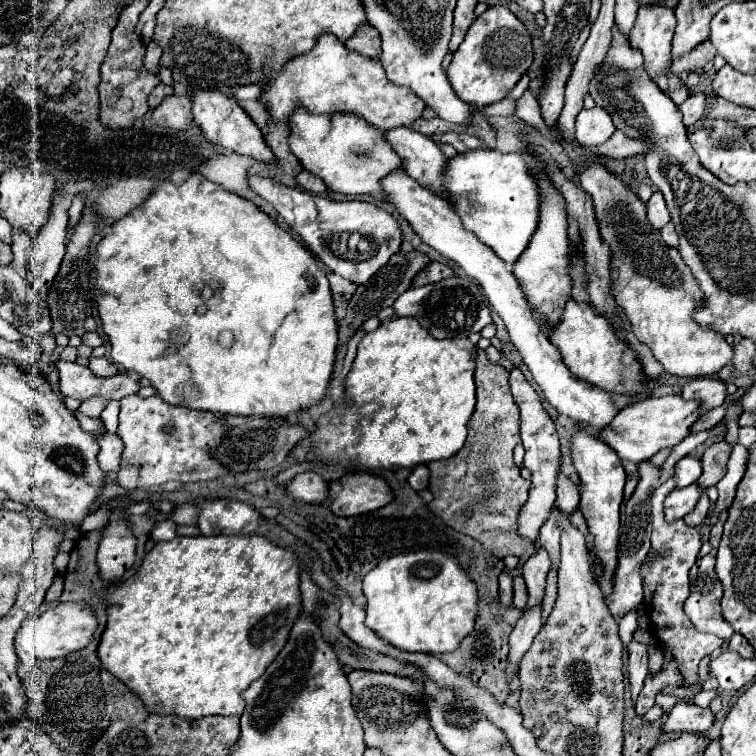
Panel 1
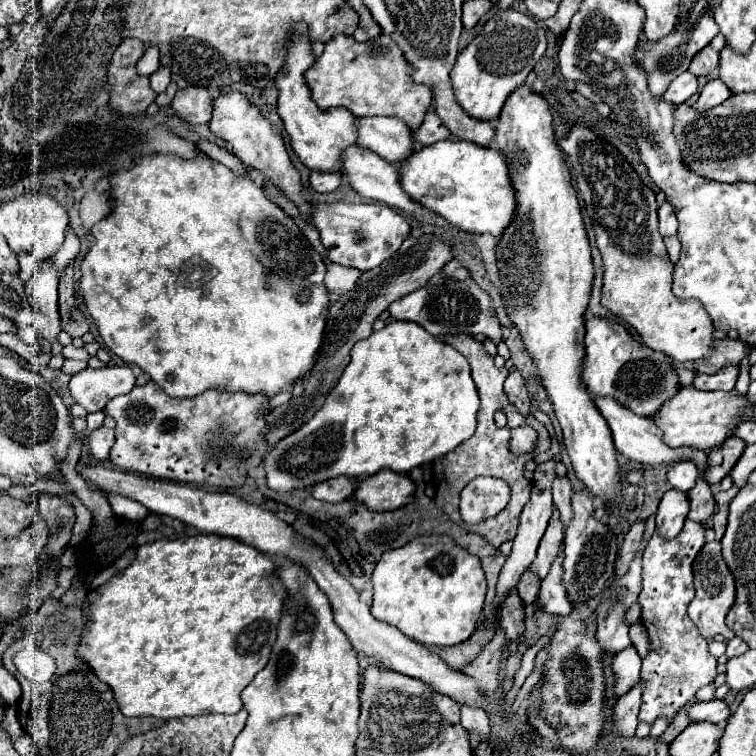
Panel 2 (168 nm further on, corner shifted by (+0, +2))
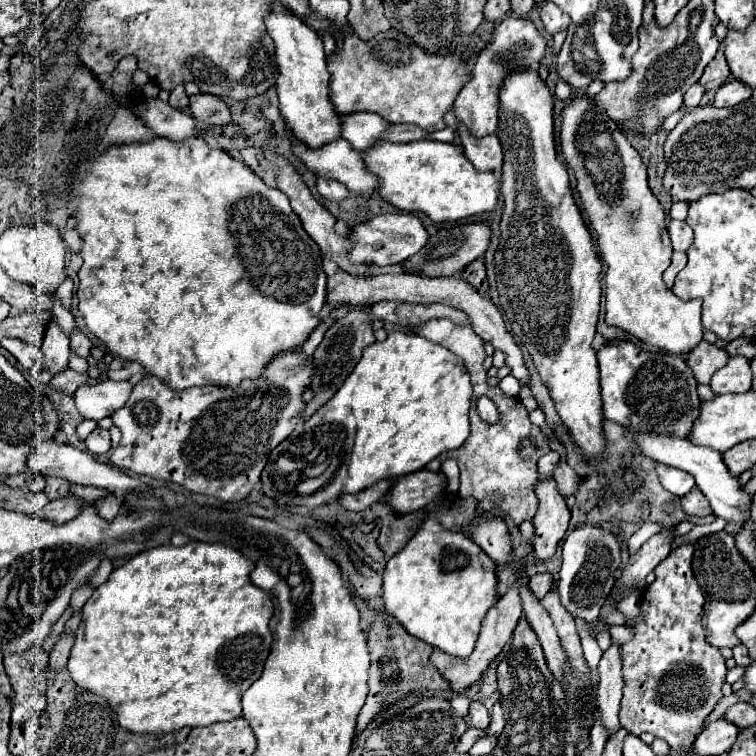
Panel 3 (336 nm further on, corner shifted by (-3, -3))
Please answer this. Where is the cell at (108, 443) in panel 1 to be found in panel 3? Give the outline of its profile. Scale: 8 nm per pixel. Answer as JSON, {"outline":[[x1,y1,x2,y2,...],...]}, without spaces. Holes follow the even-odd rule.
{"outline":[[95,428,87,438,85,438,85,446,91,454,107,454,111,450,111,436,109,430,101,430]]}

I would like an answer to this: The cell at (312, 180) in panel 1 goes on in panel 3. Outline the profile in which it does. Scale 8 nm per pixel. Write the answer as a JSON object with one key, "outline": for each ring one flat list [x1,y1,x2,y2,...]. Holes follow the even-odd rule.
{"outline":[[317,178,317,192,325,198,325,200,335,200,335,202,341,202,343,198,349,196,349,190,337,182,337,180,331,180,331,178]]}

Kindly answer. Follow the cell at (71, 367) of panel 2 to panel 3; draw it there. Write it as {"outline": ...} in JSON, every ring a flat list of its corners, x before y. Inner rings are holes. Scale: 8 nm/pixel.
{"outline":[[65,370,65,372,61,372,61,374,57,374,53,380,51,380,51,384,55,386,55,388,59,388,61,392,75,392,81,384,85,384,89,380,89,374,79,374,79,372,75,372,75,370]]}

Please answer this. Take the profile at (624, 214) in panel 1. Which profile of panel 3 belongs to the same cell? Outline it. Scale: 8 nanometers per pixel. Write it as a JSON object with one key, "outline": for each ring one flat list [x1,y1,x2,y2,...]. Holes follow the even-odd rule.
{"outline":[[579,96,571,100,571,104,563,110,561,124,561,152,569,168,573,168,577,178,579,198,583,202,583,210,589,222,589,228,597,234,597,246,603,262,607,264,605,272,605,322,617,326,641,342,655,346,663,352,671,354,689,354,703,340,703,324,701,324,701,302,685,302,679,300,663,282,663,272,671,262,671,242,667,242,665,230,665,212,659,200,647,186,647,170,641,162,637,150,627,142,625,134,617,128,615,120,611,120,593,100]]}

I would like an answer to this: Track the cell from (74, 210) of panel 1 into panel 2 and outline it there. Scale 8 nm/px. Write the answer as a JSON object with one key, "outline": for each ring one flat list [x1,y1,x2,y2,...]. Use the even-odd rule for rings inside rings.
{"outline":[[68,229,66,241,64,241,62,249,52,257,52,261,54,261,54,265,56,265,56,269,58,269,60,275,64,273,64,269,68,267,68,263,74,261,74,257,78,255,78,251,80,251,80,241,78,241,76,233,72,229]]}

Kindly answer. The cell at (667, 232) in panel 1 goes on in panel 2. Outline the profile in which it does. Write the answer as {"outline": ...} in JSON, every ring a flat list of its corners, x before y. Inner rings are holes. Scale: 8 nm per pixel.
{"outline":[[666,237,664,243,666,243,666,251,668,251,670,261,676,263,678,261,678,253,680,253,680,241,678,241,678,237]]}

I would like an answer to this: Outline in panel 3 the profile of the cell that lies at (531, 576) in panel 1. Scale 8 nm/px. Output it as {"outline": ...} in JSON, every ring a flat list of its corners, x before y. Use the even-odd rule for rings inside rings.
{"outline":[[545,478,537,482,535,486,537,498,539,498,539,510,533,518,535,526,535,536,533,536,533,548,535,556,541,562,549,562,563,536,567,534,569,528,569,508,563,498,559,498,557,486,551,478]]}

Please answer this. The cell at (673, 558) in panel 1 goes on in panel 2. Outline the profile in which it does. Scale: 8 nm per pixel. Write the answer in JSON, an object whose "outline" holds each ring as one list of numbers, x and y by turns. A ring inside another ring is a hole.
{"outline":[[686,519,684,529,670,541,664,541,658,533,650,539,644,551,642,579,644,587,640,593,642,625,648,631,650,651,642,659,642,705,638,721,652,725,658,717,666,717,672,723,674,715,696,699,696,691,714,681,718,659,708,653,708,641,698,633,696,625,688,617,686,609,694,597,692,583,692,561,704,547,704,525]]}

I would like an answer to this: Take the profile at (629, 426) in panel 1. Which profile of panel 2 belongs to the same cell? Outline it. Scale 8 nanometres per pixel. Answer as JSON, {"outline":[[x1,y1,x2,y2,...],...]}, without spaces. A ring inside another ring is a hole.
{"outline":[[682,387,670,401,666,401,654,423,662,429,664,441,670,447,698,447,708,451,720,447,728,435,734,435,736,427,744,421,754,421,754,405,738,391,698,391,696,387]]}

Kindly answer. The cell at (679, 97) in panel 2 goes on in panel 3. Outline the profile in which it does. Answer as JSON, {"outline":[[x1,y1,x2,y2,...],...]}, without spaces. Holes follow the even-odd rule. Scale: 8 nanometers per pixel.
{"outline":[[693,84,693,86,683,94,683,104,689,106,689,108,691,108,691,106,697,106,703,94,705,94,703,86,701,86,701,84]]}

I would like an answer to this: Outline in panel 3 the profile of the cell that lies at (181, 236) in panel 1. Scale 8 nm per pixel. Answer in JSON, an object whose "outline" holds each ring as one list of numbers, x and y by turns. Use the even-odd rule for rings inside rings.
{"outline":[[155,138,147,144,111,146,99,154,83,156,75,168,75,182,79,204,73,212,75,228,83,238,83,266,79,270,79,310,85,318,85,326,95,334,111,354,127,362,139,362,149,374,157,376,171,390,187,390,193,386,229,386,237,388,245,378,259,378,271,360,283,352,299,350,309,334,319,326,321,310,327,302,327,276,321,264,319,246,305,234,299,216,289,206,289,200,277,188,269,188,259,176,255,176,243,162,231,158,227,152,209,148,203,138,189,138,183,142,171,142,167,138]]}

